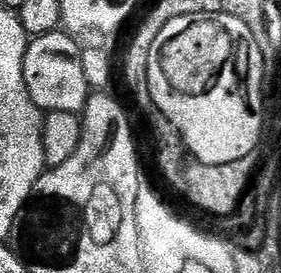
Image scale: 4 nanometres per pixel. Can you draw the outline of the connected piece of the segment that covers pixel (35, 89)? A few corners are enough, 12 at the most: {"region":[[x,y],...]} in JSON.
{"region":[[63,29],[29,41],[24,75],[42,112],[80,114],[84,50]]}

